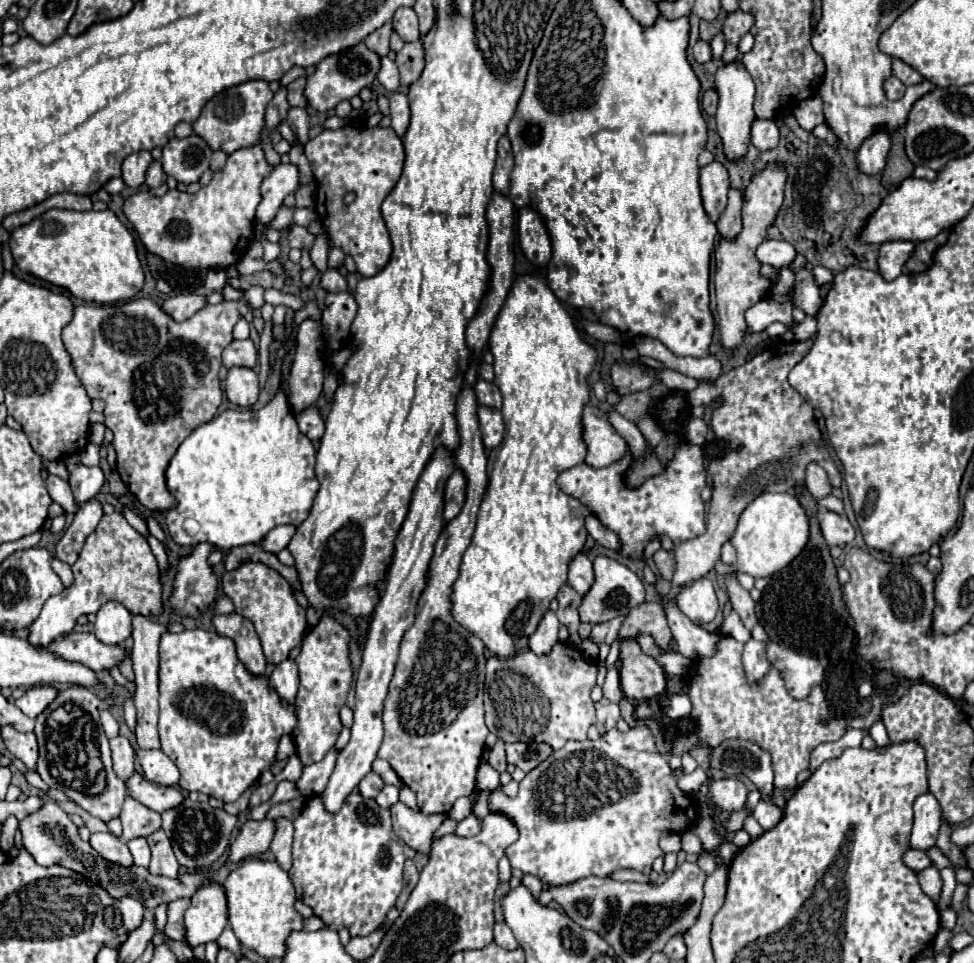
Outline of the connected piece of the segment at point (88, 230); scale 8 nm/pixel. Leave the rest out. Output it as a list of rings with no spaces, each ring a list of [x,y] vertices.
[[[48,210],[12,232],[10,250],[22,272],[62,286],[70,290],[72,296],[86,302],[126,302],[144,286],[144,270],[134,238],[112,210]]]

